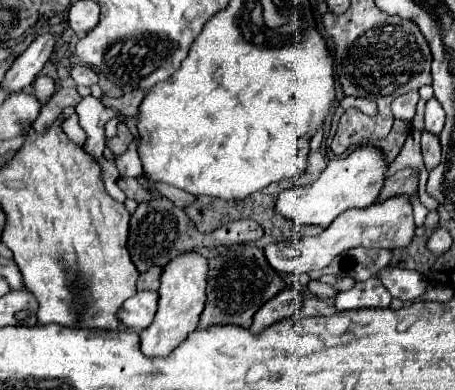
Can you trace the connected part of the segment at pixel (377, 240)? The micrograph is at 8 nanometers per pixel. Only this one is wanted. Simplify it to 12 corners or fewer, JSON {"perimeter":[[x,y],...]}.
{"perimeter":[[408,196],[342,212],[318,236],[264,248],[280,274],[308,274],[338,254],[414,238]]}

